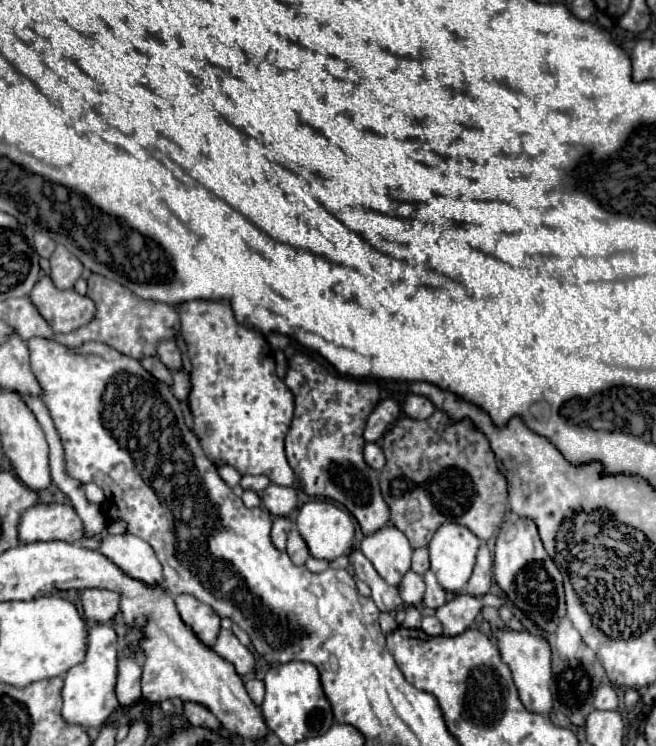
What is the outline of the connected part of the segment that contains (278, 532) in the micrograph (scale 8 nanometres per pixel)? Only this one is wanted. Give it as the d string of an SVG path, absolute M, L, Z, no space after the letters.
M274 517L274 525L272 525L272 543L284 551L286 549L286 537L290 531L292 521L288 517Z

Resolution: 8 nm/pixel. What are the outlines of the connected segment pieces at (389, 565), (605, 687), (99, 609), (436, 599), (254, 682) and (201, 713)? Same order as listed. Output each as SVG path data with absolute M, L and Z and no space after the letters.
M384 525L366 535L360 543L360 549L372 561L380 577L390 585L398 585L402 575L410 569L412 547L406 535L394 525Z
M602 683L598 687L598 693L596 693L596 699L594 699L594 707L596 709L616 709L618 707L618 695L616 695L616 689L608 683Z
M84 589L82 607L88 621L106 623L118 613L120 595L108 589Z
M428 569L424 575L424 583L426 583L426 593L424 593L424 605L430 607L430 609L438 609L440 605L446 603L446 591L438 585L434 573Z
M248 679L248 681L244 683L244 687L246 687L250 699L254 701L254 705L260 707L262 701L264 701L264 683L258 681L258 679Z
M184 703L184 715L192 725L202 725L210 729L220 729L220 721L212 715L212 711L200 703Z

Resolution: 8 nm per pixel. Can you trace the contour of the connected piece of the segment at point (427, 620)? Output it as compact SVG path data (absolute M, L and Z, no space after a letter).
M424 617L422 619L422 631L428 635L440 635L442 633L442 623L436 617Z

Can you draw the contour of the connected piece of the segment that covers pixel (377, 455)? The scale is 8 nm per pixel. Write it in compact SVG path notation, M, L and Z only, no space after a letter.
M366 443L364 447L364 455L366 455L366 463L370 463L370 467L374 467L376 471L380 471L386 463L384 459L384 451L378 443Z

